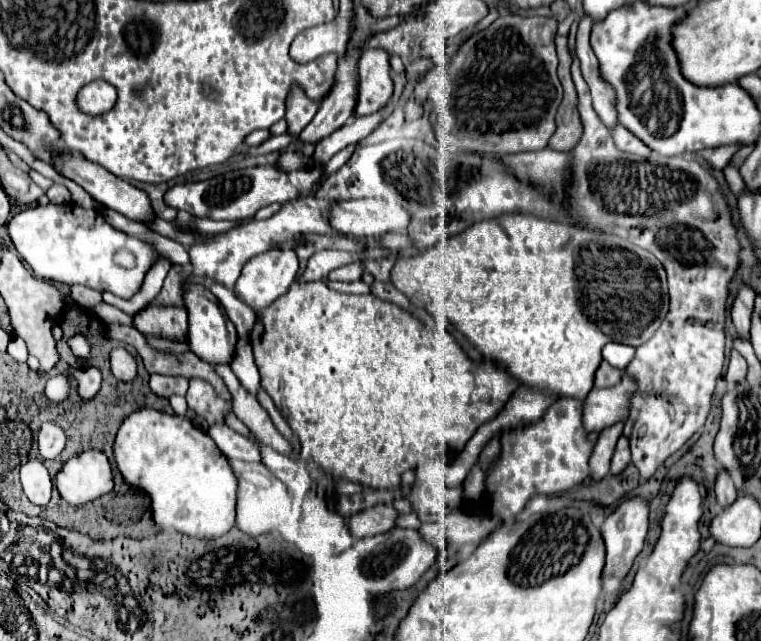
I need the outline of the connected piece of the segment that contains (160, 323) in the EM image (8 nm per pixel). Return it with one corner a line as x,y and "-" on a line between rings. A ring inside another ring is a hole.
148,305
134,315
134,327
144,335
186,343
188,311
186,307

